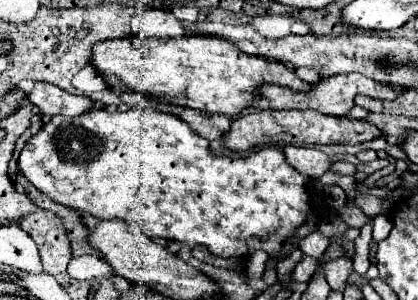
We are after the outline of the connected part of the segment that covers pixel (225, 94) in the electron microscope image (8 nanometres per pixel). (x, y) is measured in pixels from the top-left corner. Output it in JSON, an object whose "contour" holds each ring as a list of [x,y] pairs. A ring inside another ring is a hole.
{"contour":[[[133,35],[101,41],[93,47],[93,67],[105,79],[113,75],[133,91],[171,97],[177,105],[197,109],[203,115],[219,113],[229,115],[231,119],[261,99],[257,91],[263,83],[283,85],[293,91],[311,91],[313,87],[281,63],[257,55],[245,55],[233,41],[213,37],[183,35],[179,39],[155,39]]]}

